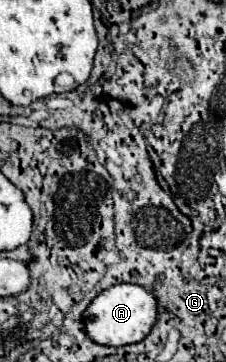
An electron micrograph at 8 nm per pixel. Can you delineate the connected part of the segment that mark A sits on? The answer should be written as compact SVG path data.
M115 284L99 292L83 312L85 334L101 346L125 346L141 342L157 320L157 300L137 284Z

